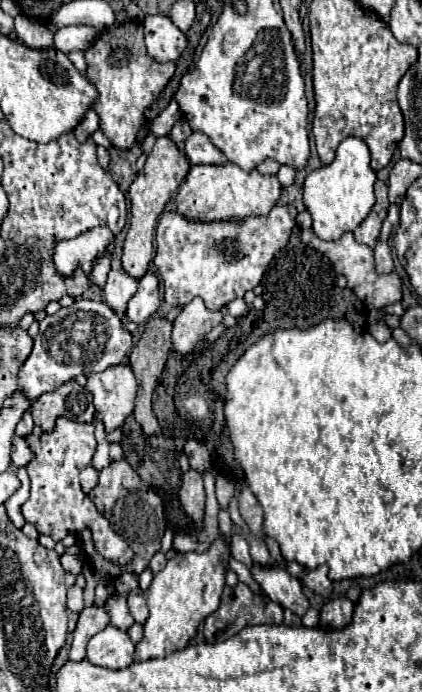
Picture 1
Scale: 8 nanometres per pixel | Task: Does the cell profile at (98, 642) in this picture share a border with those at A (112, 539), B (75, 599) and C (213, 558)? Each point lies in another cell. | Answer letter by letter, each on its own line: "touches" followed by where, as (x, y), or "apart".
A: apart
B: apart
C: touches (134, 652)

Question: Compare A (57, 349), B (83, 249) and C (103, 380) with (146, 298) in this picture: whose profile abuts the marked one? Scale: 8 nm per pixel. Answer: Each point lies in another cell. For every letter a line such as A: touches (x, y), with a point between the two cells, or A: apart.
A: touches (126, 328)
B: apart
C: apart

